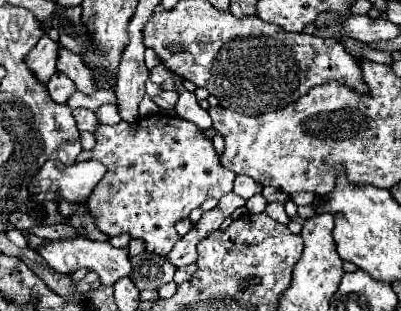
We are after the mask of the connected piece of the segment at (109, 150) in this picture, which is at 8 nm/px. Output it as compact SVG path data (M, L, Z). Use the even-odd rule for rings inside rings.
M150 114L132 124L98 124L94 138L96 146L82 150L76 162L94 158L106 166L106 174L94 188L88 208L94 224L108 236L128 232L132 238L142 238L146 250L168 254L180 238L174 230L176 220L200 208L206 198L222 198L232 192L236 174L220 164L212 140L204 138L200 128L188 120Z

